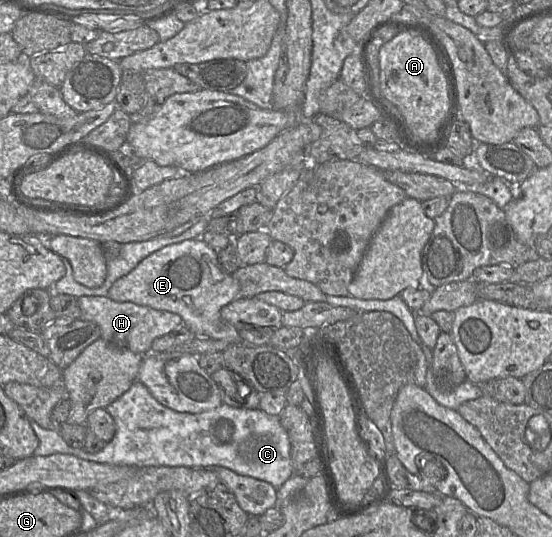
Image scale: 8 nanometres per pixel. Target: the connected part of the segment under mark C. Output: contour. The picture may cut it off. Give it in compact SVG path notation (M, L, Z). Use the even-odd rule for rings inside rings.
M139 380L106 408L112 416L116 433L102 451L88 453L66 444L58 431L47 430L30 419L39 440L34 455L70 454L84 460L126 465L136 468L169 466L188 468L225 467L243 476L266 481L276 489L293 474L291 443L279 416L258 409L235 408L222 403L219 407L201 413L177 412L159 403ZM220 420L233 424L234 433L229 443L221 443L215 436L215 425Z

